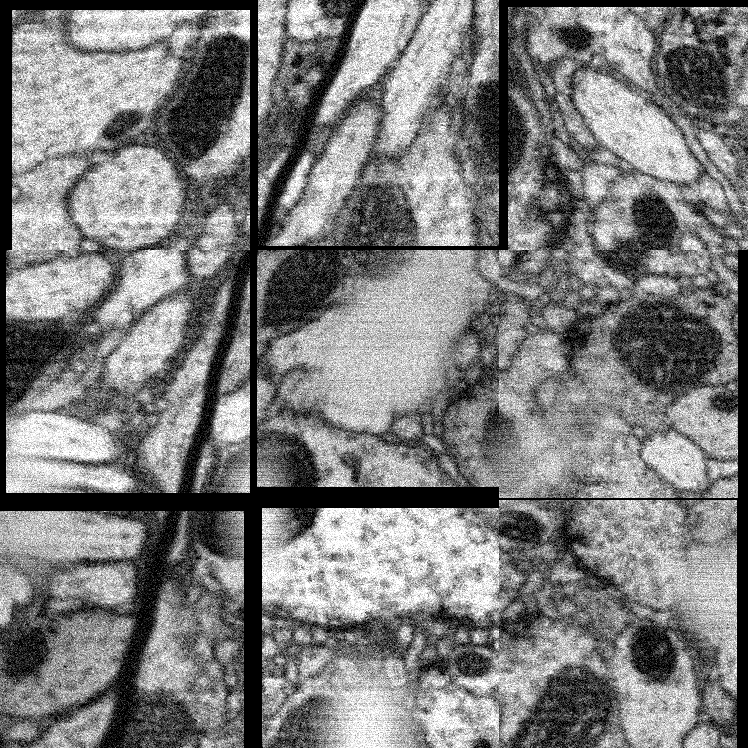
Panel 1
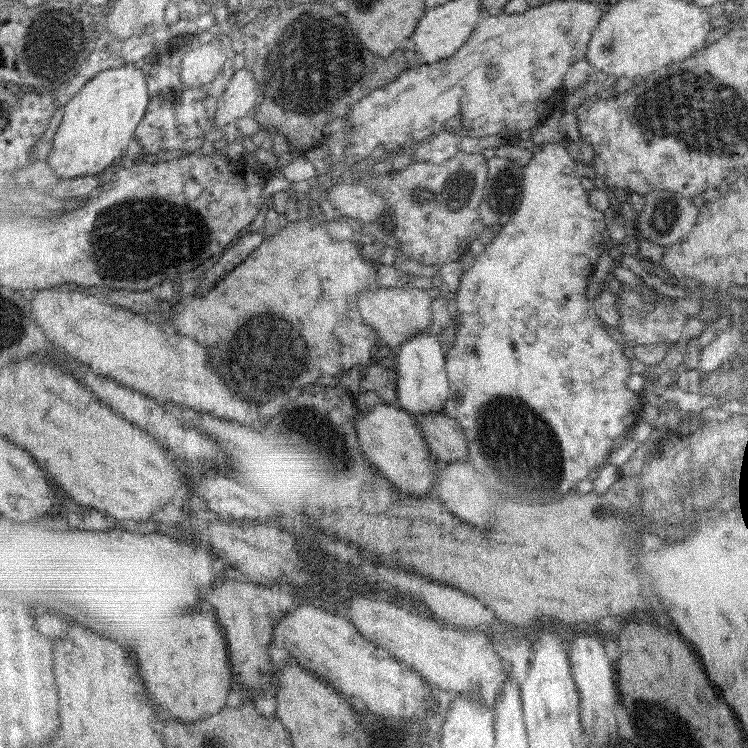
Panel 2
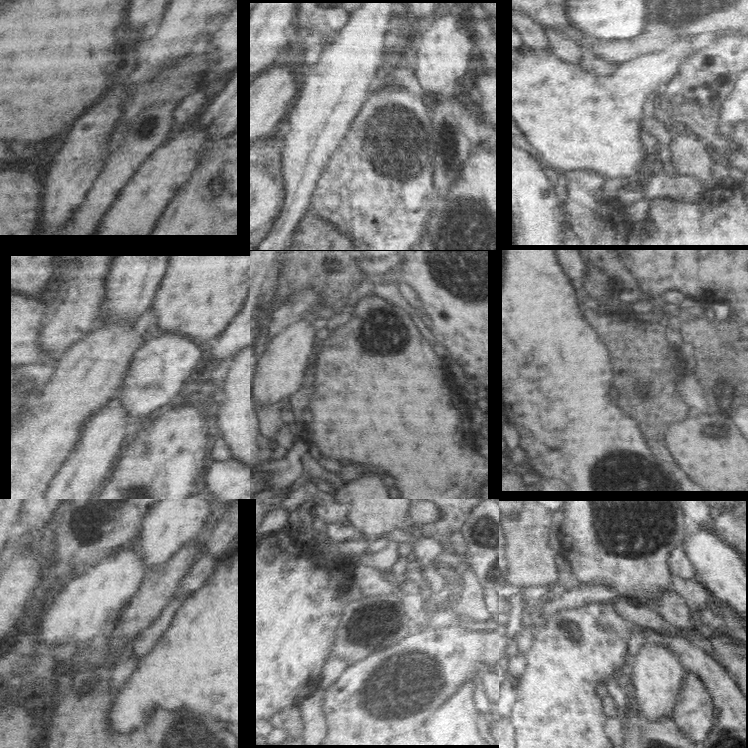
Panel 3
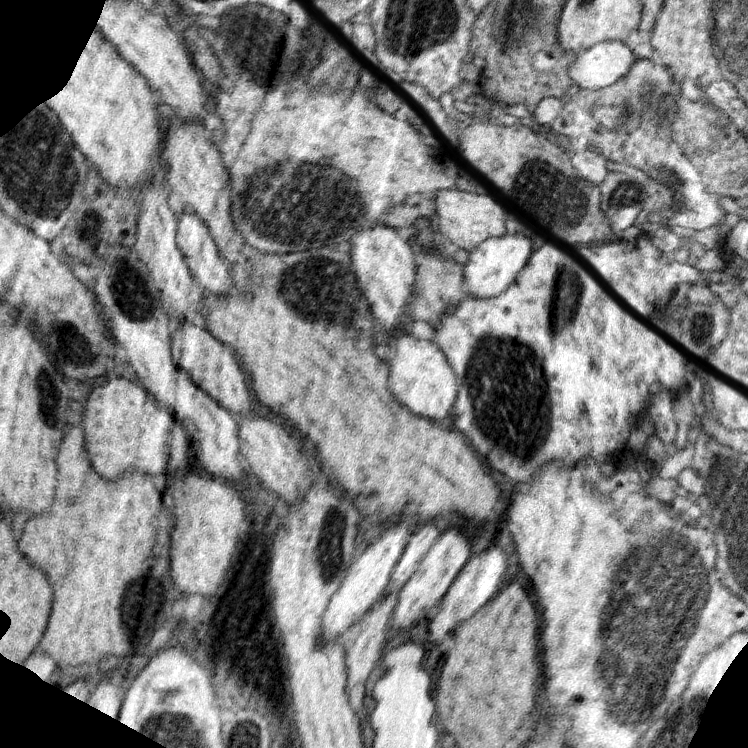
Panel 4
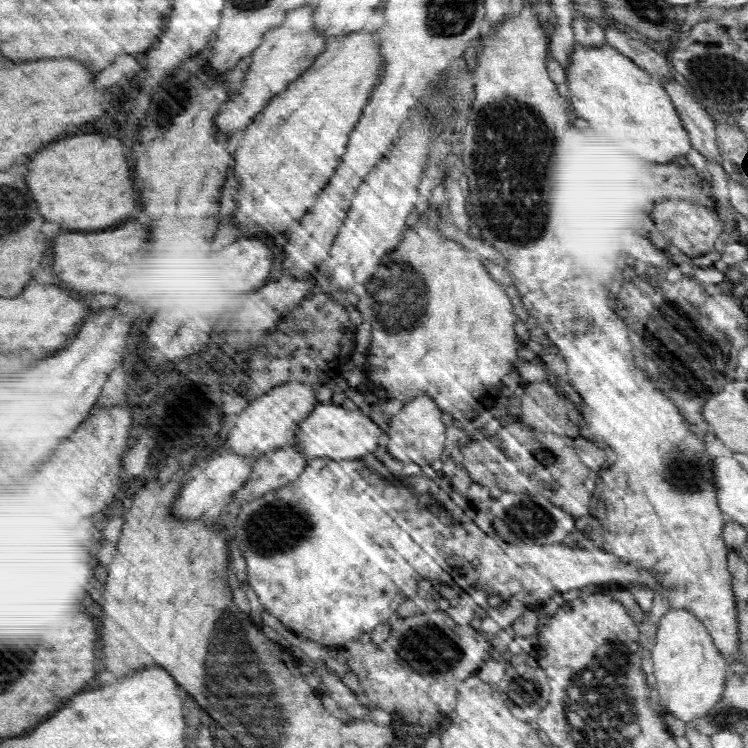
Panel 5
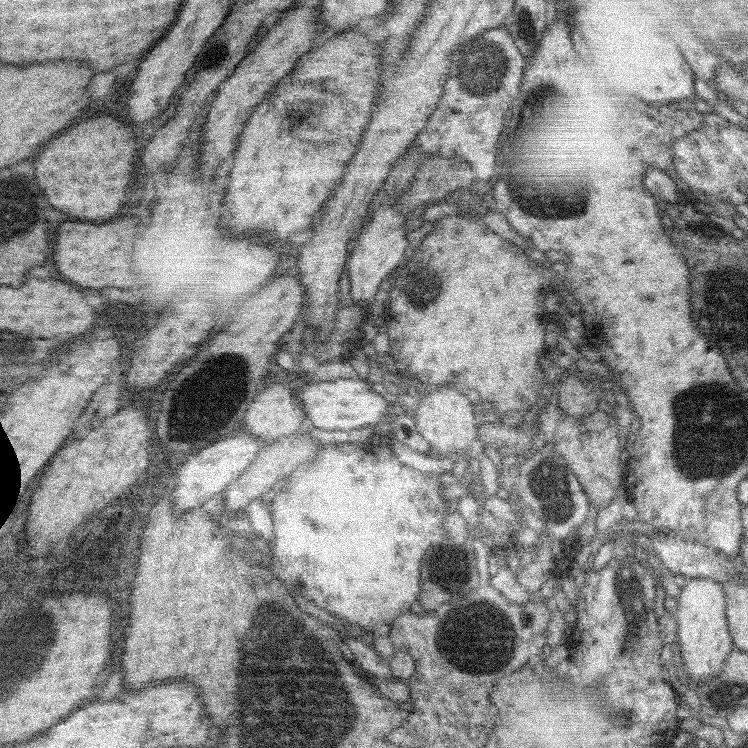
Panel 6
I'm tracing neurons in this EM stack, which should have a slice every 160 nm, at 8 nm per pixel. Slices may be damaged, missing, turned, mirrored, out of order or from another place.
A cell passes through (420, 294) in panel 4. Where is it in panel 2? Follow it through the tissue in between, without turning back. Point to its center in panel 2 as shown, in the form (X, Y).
(445, 435)

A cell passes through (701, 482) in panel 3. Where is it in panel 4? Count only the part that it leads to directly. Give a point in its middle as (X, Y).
(610, 8)

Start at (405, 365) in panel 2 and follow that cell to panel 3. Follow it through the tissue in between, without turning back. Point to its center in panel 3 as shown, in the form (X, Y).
(235, 482)

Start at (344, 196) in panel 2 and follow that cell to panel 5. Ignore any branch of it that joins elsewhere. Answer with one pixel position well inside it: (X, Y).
(542, 409)

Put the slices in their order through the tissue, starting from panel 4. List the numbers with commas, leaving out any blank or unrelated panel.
4, 1, 2, 5, 6, 3

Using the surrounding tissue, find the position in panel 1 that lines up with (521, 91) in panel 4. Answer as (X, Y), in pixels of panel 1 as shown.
(601, 376)

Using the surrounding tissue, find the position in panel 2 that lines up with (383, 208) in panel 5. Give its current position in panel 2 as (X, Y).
(201, 381)

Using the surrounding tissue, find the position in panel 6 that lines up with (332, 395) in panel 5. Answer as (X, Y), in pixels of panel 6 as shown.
(360, 363)

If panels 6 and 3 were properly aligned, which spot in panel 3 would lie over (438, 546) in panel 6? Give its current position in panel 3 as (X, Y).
(363, 604)

